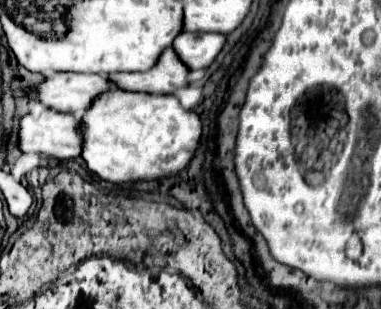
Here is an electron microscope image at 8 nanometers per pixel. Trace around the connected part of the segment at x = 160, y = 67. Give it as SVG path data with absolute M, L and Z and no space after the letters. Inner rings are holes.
M170 47L162 53L162 61L154 65L154 69L144 73L114 73L114 81L118 81L120 89L126 91L144 91L154 95L174 93L180 87L188 85L190 69Z

